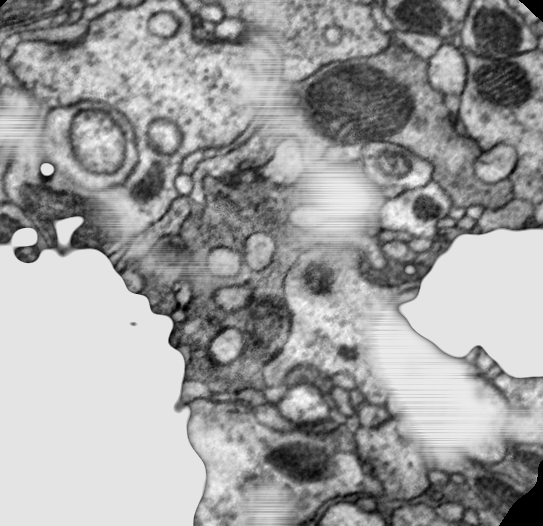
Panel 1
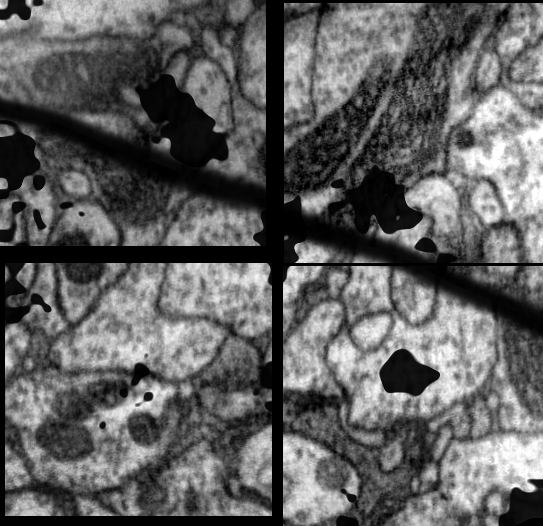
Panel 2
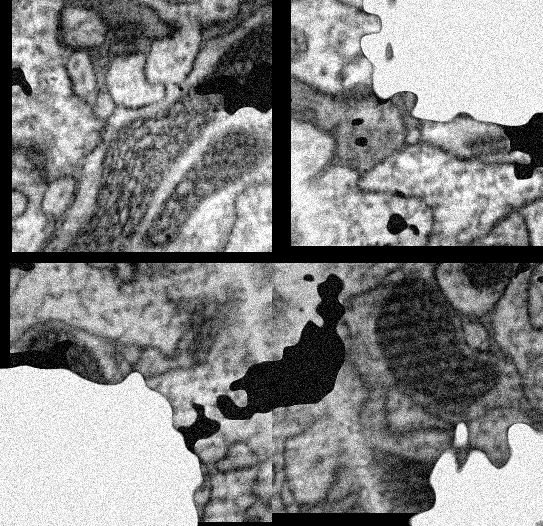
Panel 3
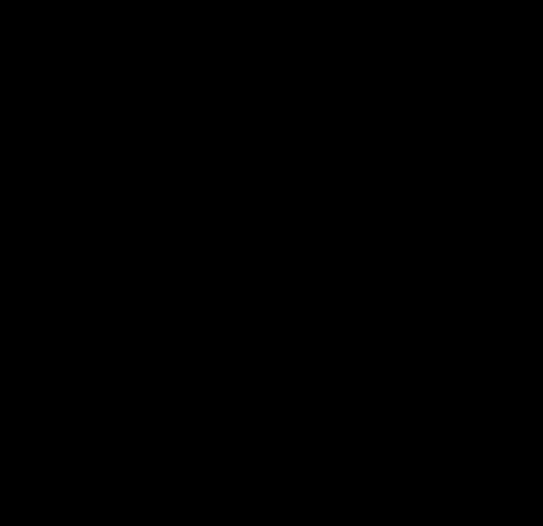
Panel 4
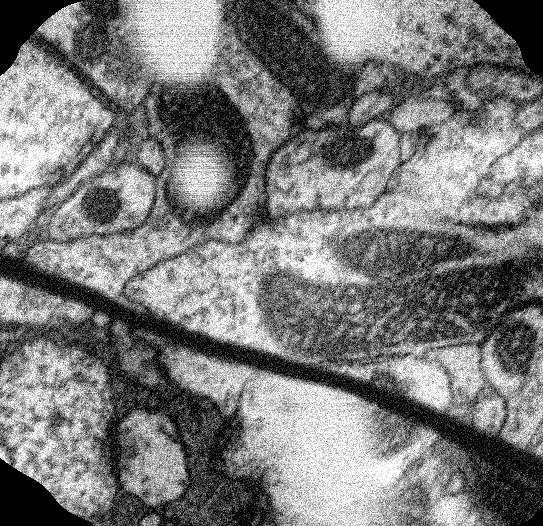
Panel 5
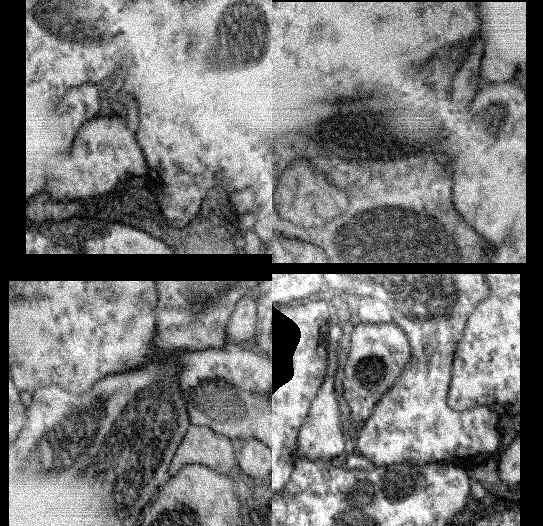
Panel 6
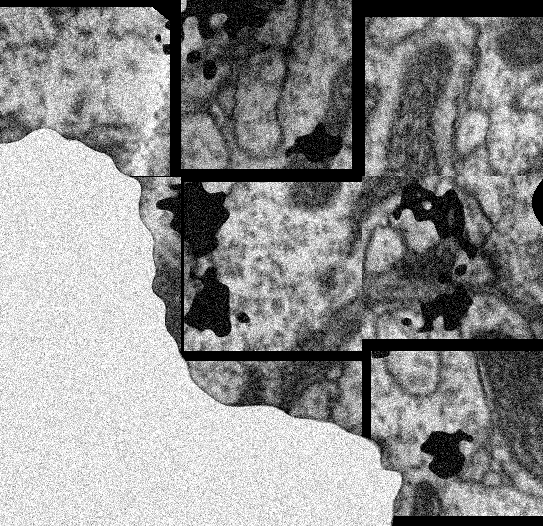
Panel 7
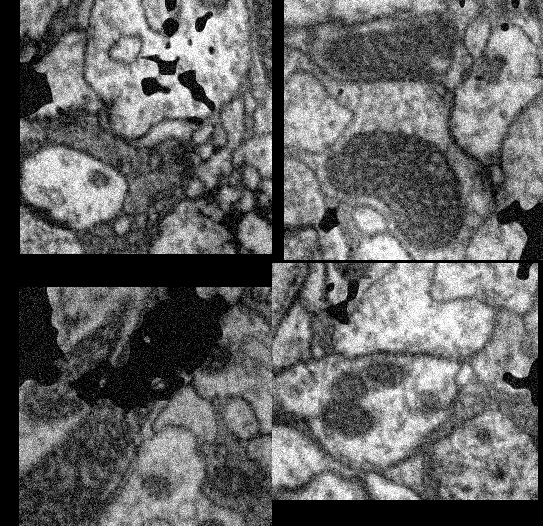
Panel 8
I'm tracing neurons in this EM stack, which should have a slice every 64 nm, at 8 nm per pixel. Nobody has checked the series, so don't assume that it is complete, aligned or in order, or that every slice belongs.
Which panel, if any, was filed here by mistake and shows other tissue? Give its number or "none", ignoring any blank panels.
1

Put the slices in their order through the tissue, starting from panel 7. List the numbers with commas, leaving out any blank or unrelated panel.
7, 3, 2, 8, 5, 6

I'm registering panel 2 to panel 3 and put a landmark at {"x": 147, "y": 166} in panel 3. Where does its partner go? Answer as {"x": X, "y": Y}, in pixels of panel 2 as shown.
{"x": 403, "y": 127}

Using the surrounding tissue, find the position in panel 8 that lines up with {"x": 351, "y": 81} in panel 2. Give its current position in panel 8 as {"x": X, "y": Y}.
{"x": 97, "y": 306}

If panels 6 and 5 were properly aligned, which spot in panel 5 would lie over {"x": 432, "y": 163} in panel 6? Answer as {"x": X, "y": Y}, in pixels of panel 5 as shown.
{"x": 288, "y": 105}

